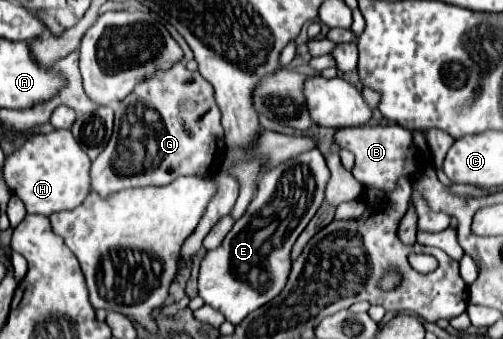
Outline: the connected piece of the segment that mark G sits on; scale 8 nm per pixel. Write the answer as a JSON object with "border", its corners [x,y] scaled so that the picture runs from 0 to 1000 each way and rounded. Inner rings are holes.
{"border":[[[360,186],[320,221],[304,221],[276,245],[229,322],[225,398],[205,451],[181,481],[181,563],[213,587],[217,575],[264,552],[320,552],[336,546],[360,516],[431,516],[447,463],[439,327],[431,316],[423,257],[396,209],[372,209]]]}

